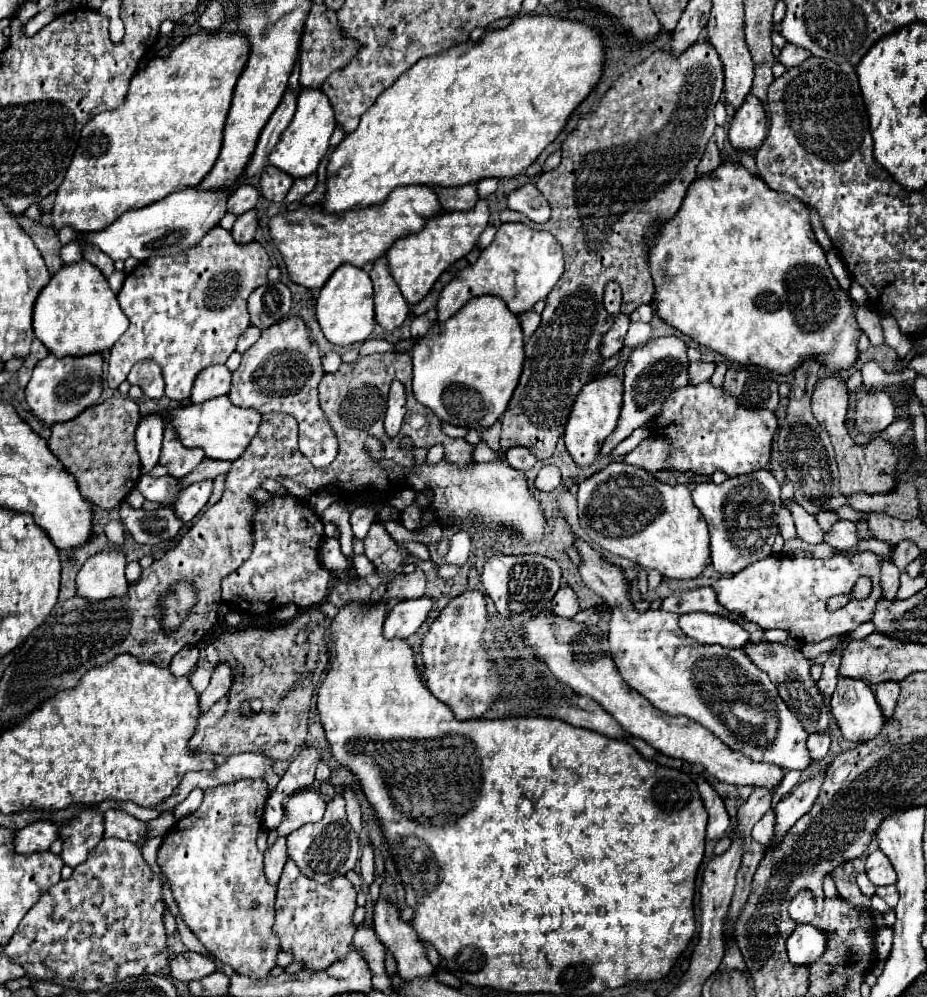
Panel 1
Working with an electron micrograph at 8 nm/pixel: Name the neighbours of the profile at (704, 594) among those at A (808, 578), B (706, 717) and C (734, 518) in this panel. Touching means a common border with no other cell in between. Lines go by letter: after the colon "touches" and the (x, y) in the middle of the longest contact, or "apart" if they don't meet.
A: touches (717, 600)
B: touches (669, 612)
C: apart

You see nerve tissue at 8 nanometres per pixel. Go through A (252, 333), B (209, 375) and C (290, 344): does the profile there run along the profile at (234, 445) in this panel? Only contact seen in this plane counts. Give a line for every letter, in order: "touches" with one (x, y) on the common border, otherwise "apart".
A: apart
B: touches (209, 398)
C: touches (242, 406)

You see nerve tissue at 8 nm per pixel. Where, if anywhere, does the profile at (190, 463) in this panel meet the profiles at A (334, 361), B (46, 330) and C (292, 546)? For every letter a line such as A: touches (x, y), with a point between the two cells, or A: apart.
A: apart
B: apart
C: apart

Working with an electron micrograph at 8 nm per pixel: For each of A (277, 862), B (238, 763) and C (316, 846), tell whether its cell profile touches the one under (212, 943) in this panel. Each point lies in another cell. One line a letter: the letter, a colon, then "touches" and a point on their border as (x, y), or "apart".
A: touches (263, 872)
B: touches (234, 782)
C: apart

